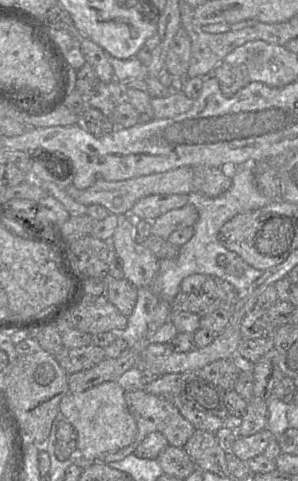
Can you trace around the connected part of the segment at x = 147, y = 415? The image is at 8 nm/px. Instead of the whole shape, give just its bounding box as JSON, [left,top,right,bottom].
[94,389,196,464]

